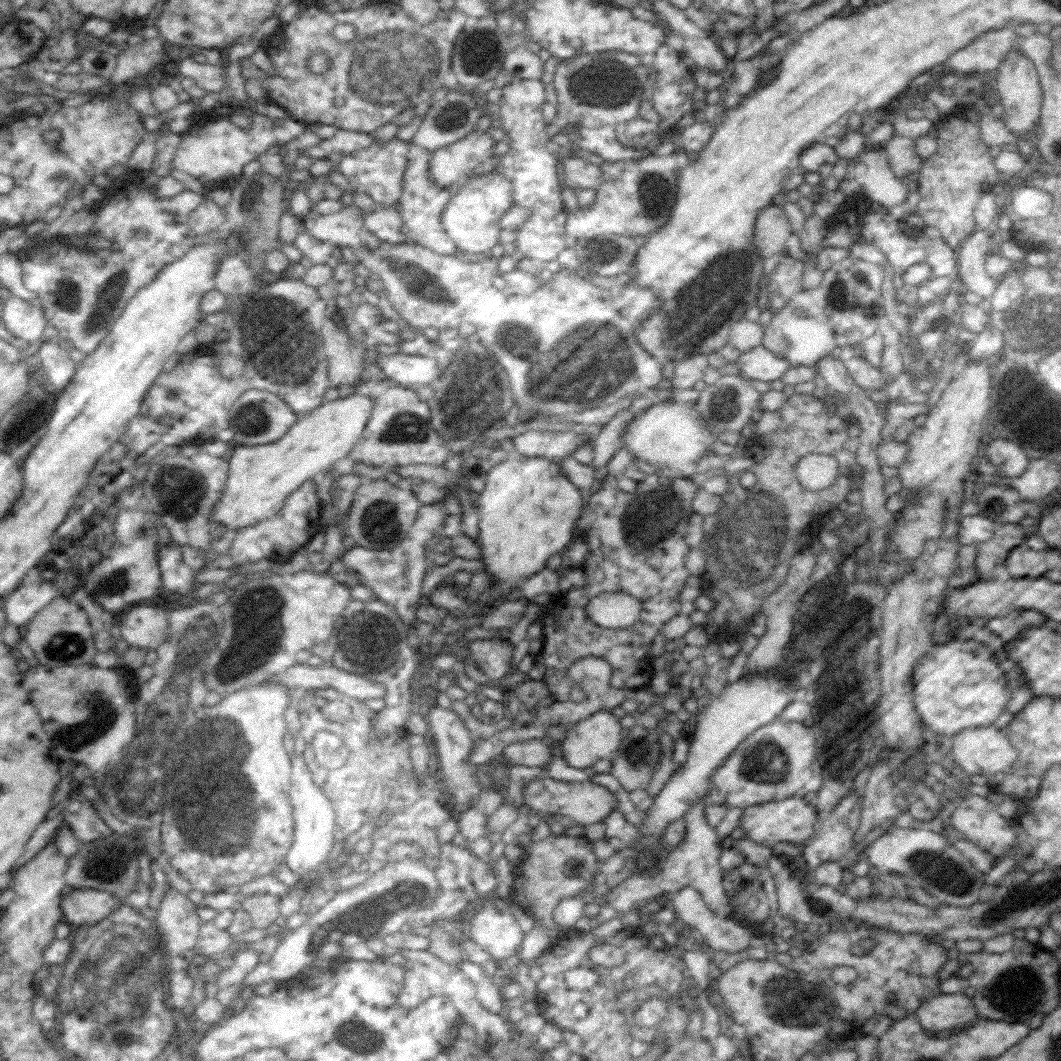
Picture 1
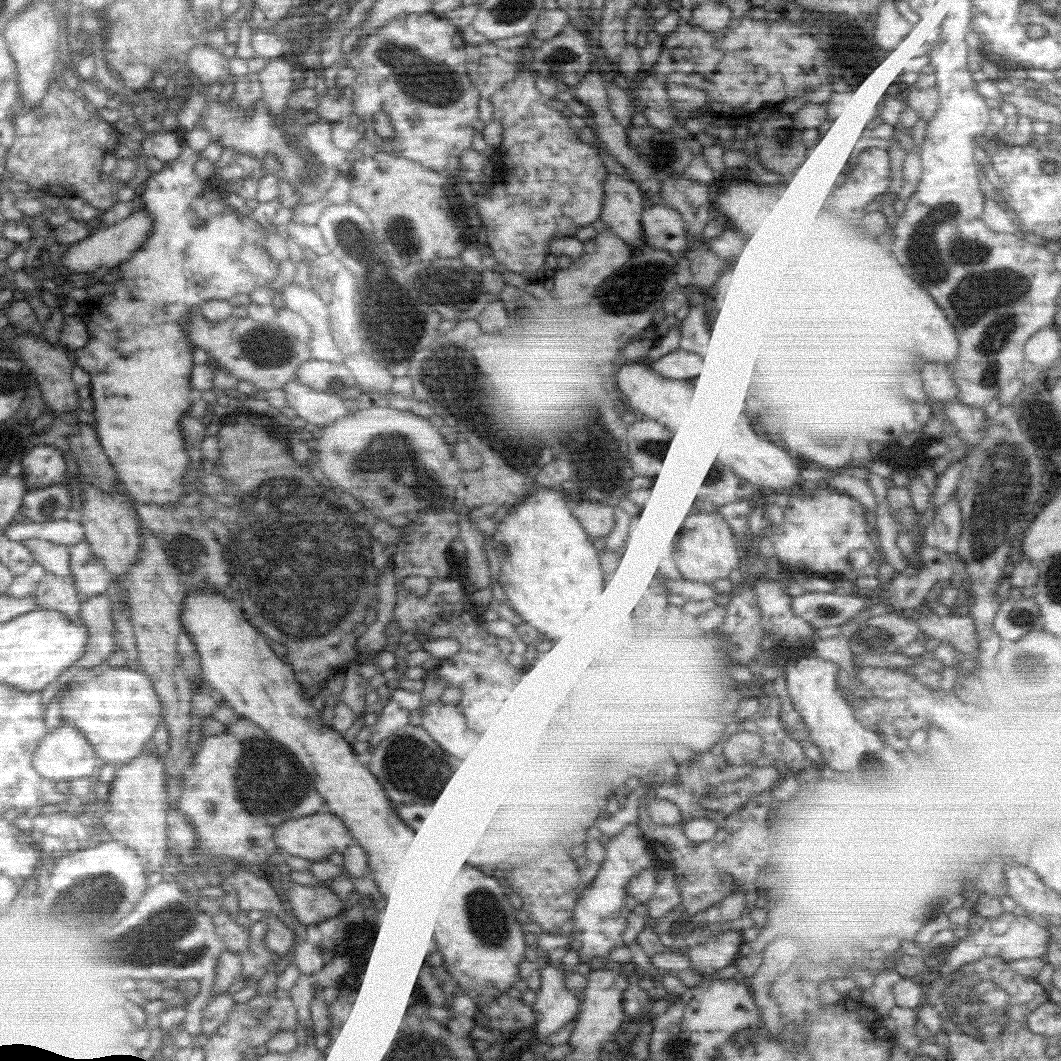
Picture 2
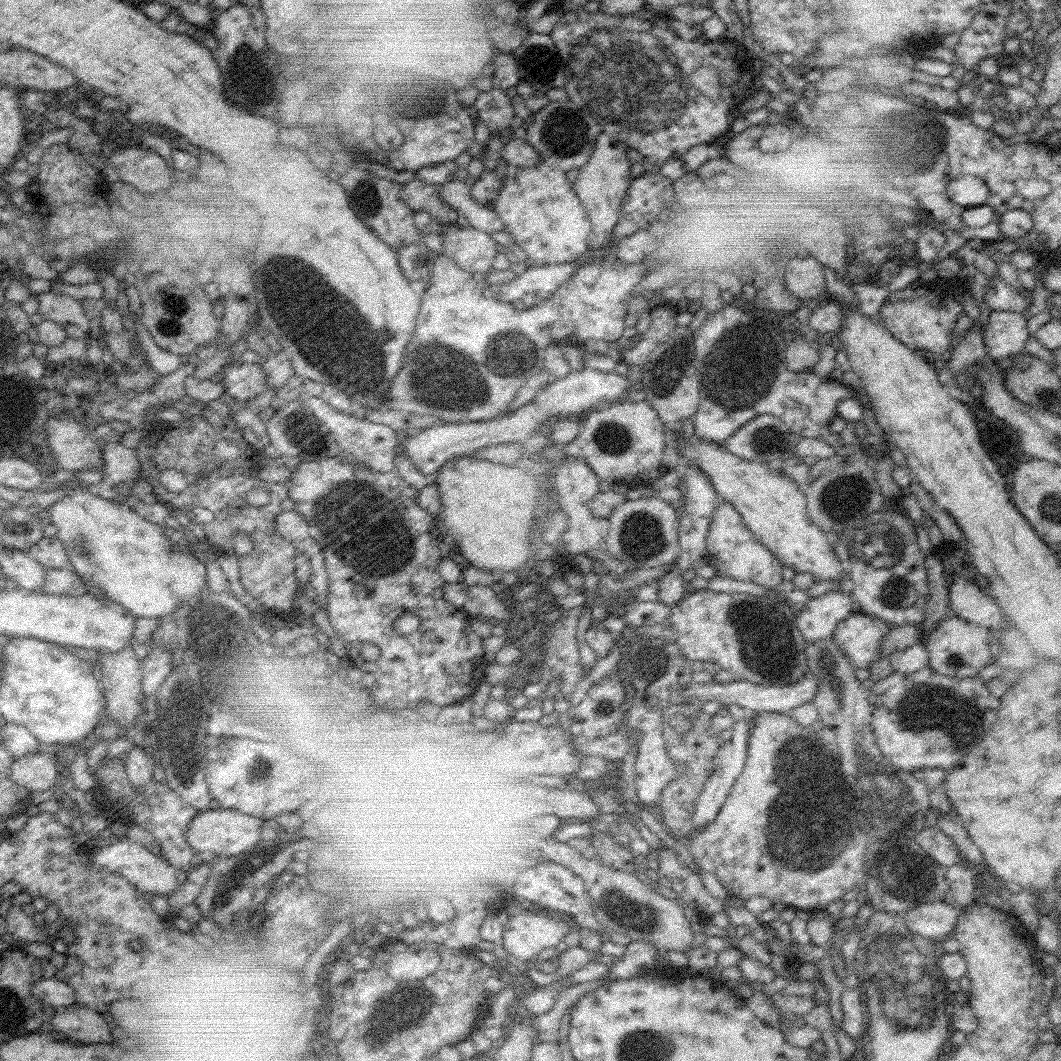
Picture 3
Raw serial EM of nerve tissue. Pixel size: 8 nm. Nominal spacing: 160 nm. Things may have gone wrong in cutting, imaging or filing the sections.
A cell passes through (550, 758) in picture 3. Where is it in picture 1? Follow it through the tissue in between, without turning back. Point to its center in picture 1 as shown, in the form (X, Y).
(535, 754)

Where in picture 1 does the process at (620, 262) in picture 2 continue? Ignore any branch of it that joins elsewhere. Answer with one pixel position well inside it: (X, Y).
(422, 199)

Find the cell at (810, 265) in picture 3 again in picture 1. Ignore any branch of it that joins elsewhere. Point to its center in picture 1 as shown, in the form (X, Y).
(233, 278)

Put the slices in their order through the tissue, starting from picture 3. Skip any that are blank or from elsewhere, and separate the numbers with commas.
3, 1, 2

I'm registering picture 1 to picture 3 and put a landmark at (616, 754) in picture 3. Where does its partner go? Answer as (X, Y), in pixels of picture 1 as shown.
(405, 740)

